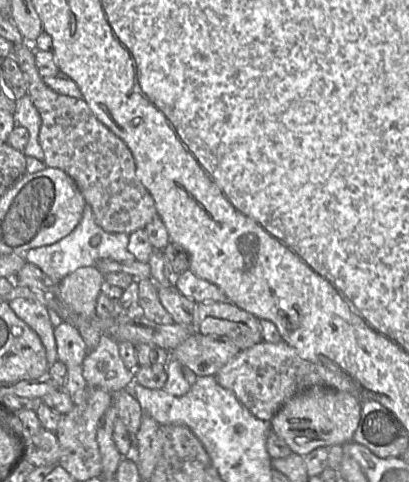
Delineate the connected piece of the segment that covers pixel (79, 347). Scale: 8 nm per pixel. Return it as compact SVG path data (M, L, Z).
M63 322L54 328L58 361L66 366L82 366L89 352L79 331L70 323Z

